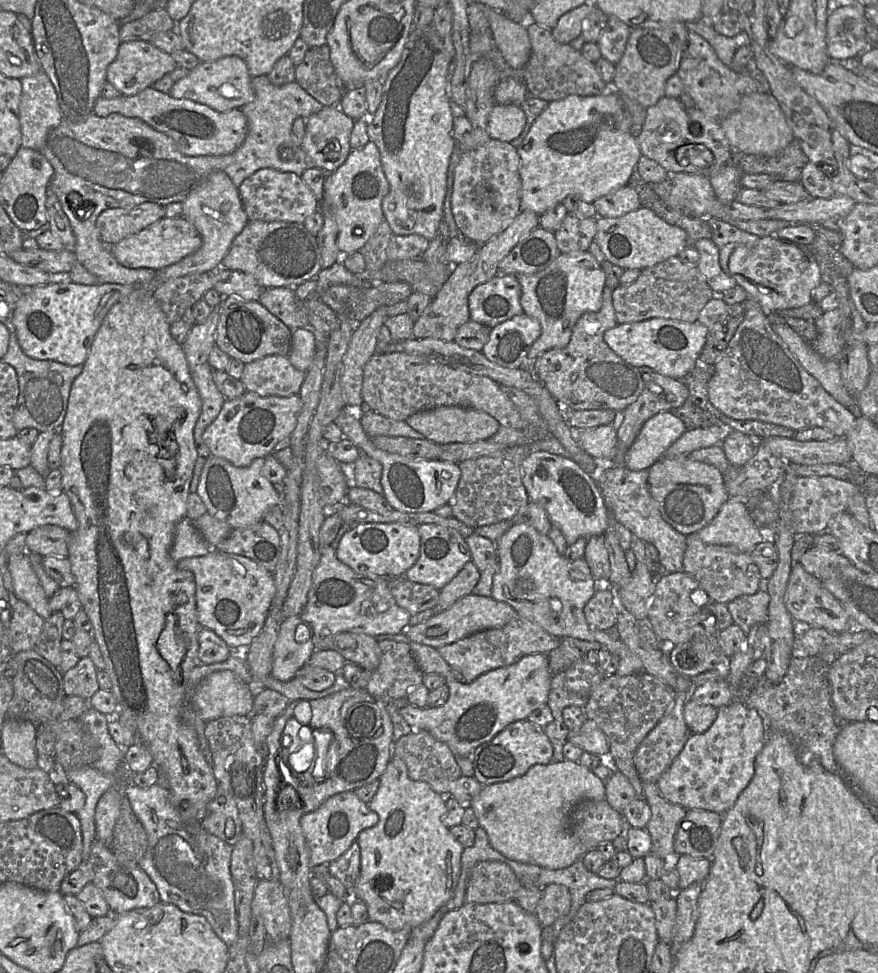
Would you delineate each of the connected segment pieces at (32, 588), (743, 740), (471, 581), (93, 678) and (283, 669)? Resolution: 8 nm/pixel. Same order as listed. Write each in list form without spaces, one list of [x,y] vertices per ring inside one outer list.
[[[28,552],[10,556],[5,568],[11,574],[14,594],[43,619],[48,618],[53,613],[49,608],[49,598],[32,568]]]
[[[734,700],[718,708],[717,717],[711,727],[702,734],[692,733],[680,754],[656,782],[661,795],[668,802],[687,810],[704,809],[724,815],[753,777],[755,758],[763,749],[766,730],[758,712],[741,701]]]
[[[471,560],[440,590],[438,603],[434,607],[437,613],[450,608],[461,598],[472,594],[479,579],[480,571]]]
[[[90,656],[80,658],[78,663],[63,674],[66,695],[80,696],[88,701],[100,689],[97,668]]]
[[[300,615],[285,617],[274,645],[271,676],[283,682],[293,679],[314,651],[311,626]]]

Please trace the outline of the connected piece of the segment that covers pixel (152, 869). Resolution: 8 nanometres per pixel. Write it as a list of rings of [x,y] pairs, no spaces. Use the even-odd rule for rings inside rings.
[[[117,784],[108,789],[99,799],[95,810],[96,840],[110,846],[113,829],[122,812],[122,800],[126,797],[134,814],[146,831],[148,846],[138,866],[150,877],[160,895],[160,902],[176,905],[181,911],[203,916],[217,936],[231,947],[238,937],[238,921],[234,898],[230,863],[233,845],[209,833],[199,825],[186,825],[177,808],[170,801],[168,789],[157,784],[141,788],[135,785],[119,787]]]

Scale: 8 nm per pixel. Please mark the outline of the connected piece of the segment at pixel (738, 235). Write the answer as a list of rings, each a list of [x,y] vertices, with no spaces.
[[[708,218],[712,230],[712,239],[719,248],[719,263],[723,271],[730,276],[729,259],[740,246],[750,246],[760,237],[738,228],[730,222],[718,218]]]

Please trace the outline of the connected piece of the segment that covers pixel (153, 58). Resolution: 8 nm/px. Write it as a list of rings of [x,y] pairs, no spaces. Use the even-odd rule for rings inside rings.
[[[149,41],[121,42],[116,58],[107,67],[106,78],[122,95],[132,96],[151,87],[177,66],[171,54]]]

